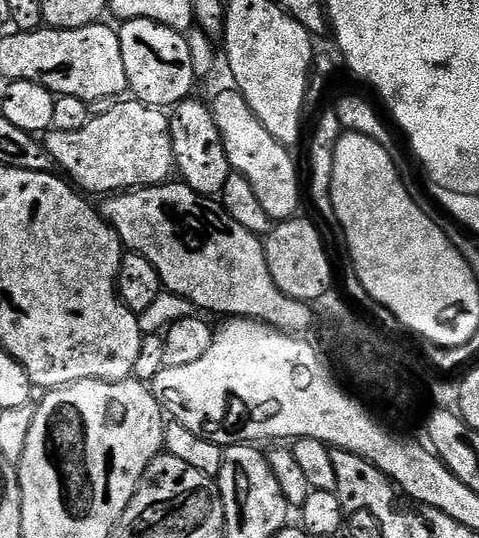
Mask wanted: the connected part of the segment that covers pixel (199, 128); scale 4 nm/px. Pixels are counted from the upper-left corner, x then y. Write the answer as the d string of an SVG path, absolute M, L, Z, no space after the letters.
M190 97L184 99L182 103L177 104L172 108L169 115L169 137L171 139L171 149L175 160L175 171L180 182L186 183L191 190L197 191L199 194L206 197L220 196L223 185L227 181L227 177L231 174L229 166L229 158L225 156L225 146L221 140L219 129L213 120L212 110L208 106L205 107L201 103L196 103L196 98Z

